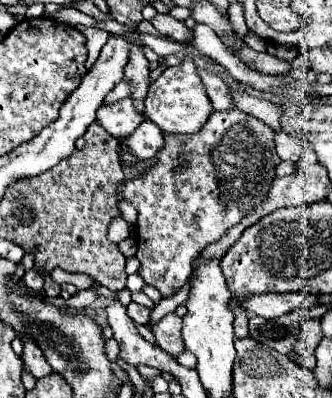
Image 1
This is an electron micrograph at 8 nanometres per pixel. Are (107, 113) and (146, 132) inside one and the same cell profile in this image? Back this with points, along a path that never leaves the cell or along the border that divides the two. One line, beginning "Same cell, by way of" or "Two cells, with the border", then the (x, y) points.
Two cells, with the border (121, 140), (123, 137), (130, 135), (131, 131), (136, 130), (136, 128), (138, 128), (138, 126), (140, 126), (140, 124), (145, 119)

